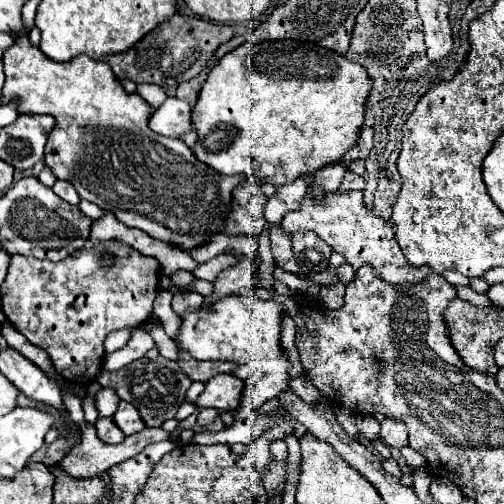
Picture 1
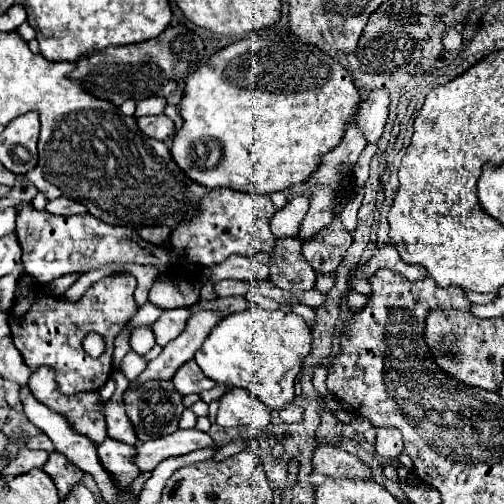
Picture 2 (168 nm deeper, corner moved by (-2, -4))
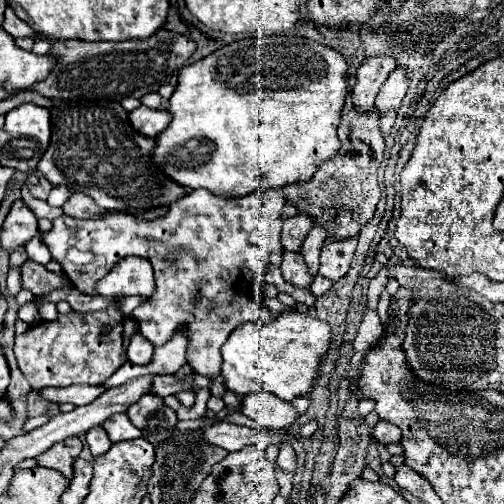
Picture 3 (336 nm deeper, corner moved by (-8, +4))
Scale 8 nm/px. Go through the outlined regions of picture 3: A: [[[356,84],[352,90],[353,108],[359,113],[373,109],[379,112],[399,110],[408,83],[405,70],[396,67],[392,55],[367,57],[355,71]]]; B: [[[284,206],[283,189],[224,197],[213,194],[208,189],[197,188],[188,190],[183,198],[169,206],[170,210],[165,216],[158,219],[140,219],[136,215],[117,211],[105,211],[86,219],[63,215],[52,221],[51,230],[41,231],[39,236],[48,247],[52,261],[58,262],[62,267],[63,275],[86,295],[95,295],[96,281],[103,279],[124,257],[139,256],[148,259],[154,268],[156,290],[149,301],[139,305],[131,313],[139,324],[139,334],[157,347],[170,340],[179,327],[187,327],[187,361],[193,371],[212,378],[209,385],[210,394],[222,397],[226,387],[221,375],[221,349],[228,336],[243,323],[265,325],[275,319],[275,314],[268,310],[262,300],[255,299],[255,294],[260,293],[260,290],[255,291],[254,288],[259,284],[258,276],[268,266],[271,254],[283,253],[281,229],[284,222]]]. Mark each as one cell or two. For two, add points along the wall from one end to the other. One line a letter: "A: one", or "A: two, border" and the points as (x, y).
A: two, border (396, 67), (379, 87), (374, 98), (375, 108)
B: one

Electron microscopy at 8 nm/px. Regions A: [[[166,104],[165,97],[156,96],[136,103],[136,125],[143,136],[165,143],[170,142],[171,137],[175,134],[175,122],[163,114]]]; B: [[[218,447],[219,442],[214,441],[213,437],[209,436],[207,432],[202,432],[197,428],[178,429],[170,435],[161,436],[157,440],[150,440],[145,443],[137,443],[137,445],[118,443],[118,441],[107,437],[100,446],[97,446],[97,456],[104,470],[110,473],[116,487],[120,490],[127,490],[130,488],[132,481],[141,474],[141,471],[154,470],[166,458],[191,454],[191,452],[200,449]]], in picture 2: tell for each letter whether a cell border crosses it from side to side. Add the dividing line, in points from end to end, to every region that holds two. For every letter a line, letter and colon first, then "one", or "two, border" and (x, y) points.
A: two, border (162, 113), (145, 114), (135, 117)
B: two, border (135, 445), (137, 453), (132, 461), (141, 470)

